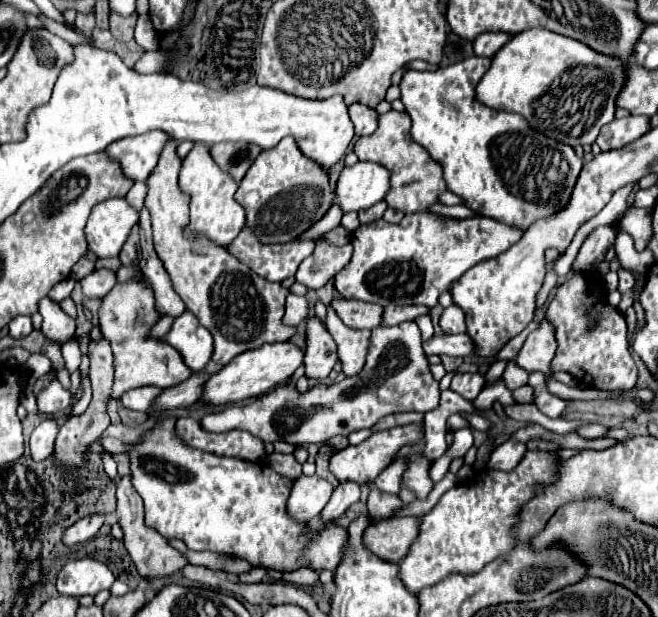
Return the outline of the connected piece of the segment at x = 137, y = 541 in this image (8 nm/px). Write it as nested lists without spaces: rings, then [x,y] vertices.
[[[121,477],[117,483],[117,511],[115,511],[115,515],[119,517],[119,525],[125,533],[125,537],[123,537],[125,549],[131,555],[131,559],[133,559],[133,563],[135,563],[135,567],[143,579],[161,579],[161,577],[173,575],[175,571],[183,569],[189,563],[189,559],[183,553],[175,551],[163,535],[157,535],[155,529],[145,525],[143,501],[139,499],[139,493],[133,489],[129,477]]]

